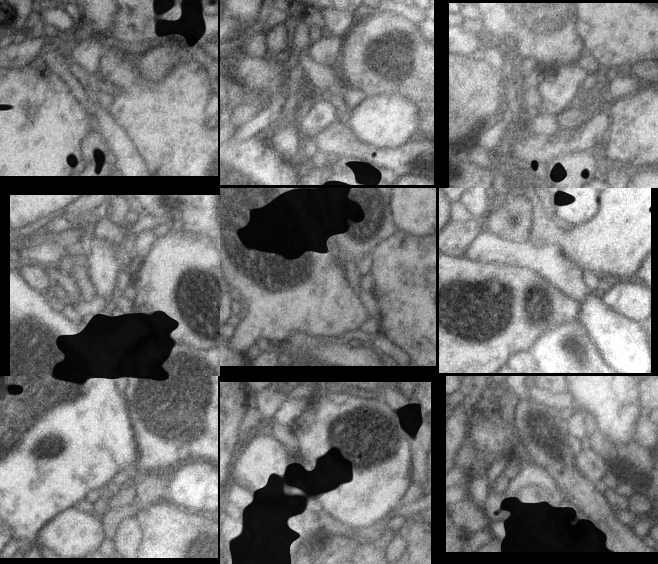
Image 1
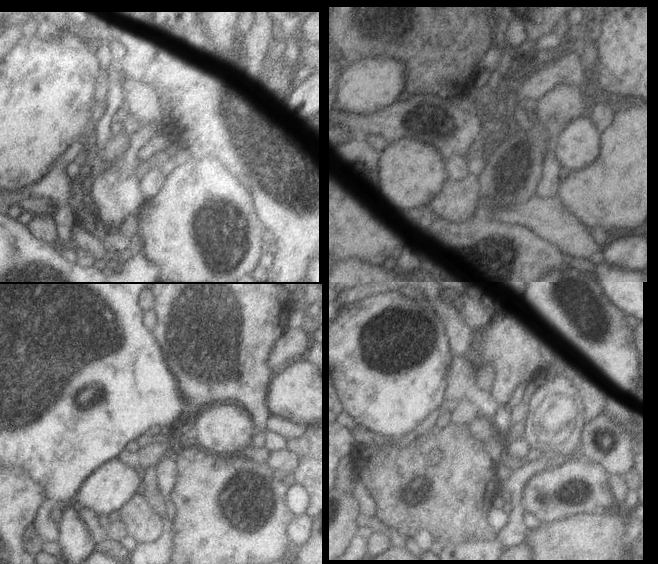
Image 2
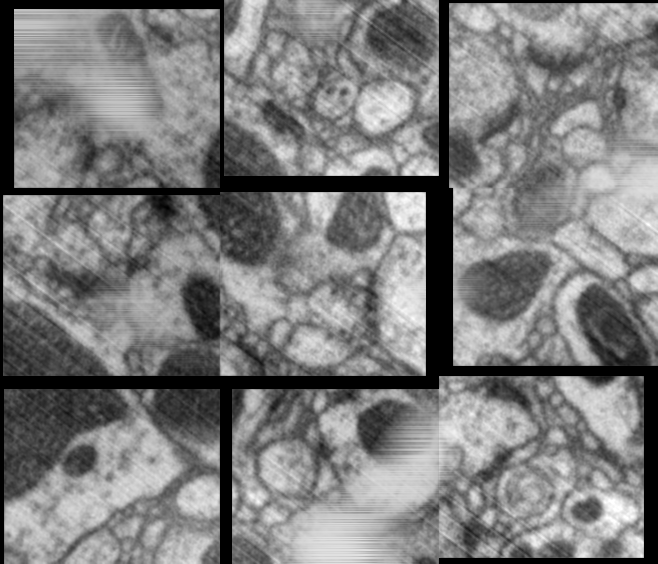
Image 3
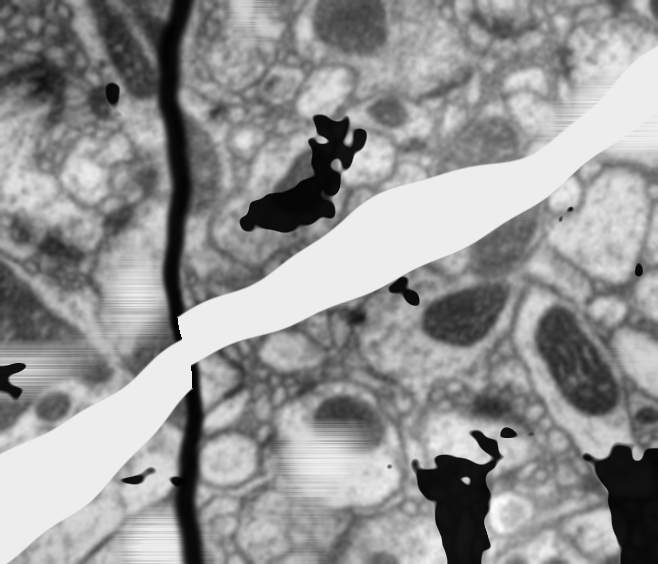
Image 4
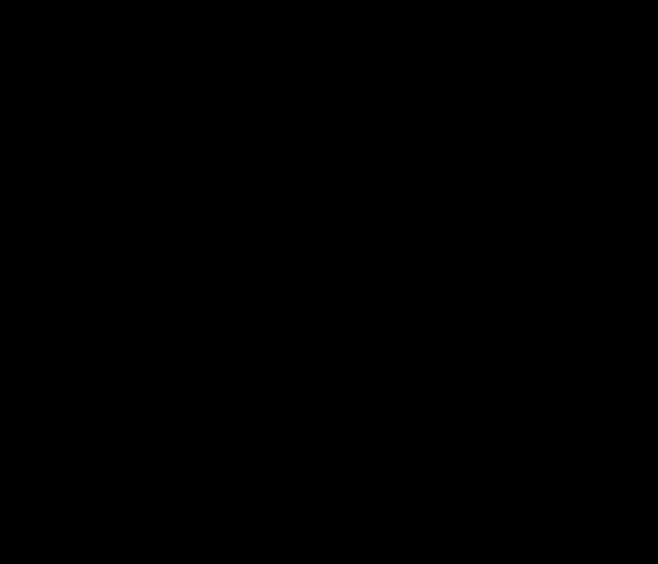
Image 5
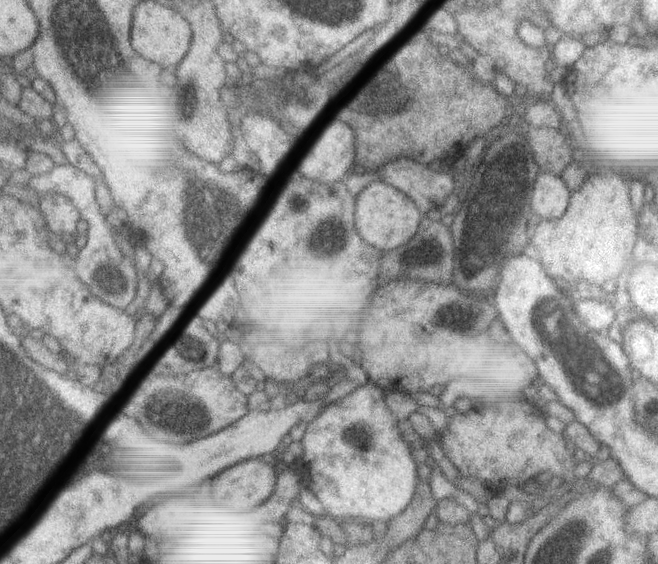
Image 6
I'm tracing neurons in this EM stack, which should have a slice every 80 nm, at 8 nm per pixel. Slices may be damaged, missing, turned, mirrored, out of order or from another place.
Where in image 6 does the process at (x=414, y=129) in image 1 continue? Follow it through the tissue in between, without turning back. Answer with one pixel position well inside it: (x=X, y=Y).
(x=322, y=155)

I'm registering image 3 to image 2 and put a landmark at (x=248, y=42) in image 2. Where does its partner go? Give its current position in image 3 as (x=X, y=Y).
(x=272, y=45)

